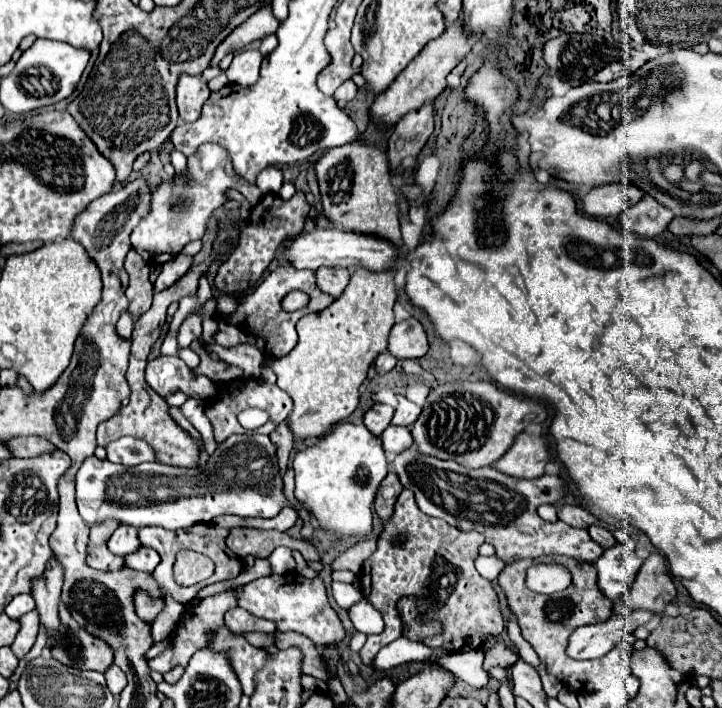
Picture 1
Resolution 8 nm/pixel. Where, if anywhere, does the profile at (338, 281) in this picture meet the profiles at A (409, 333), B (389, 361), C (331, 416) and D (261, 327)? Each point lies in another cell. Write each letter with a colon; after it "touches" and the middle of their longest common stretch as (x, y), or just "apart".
A: apart
B: apart
C: touches (345, 287)
D: touches (321, 289)

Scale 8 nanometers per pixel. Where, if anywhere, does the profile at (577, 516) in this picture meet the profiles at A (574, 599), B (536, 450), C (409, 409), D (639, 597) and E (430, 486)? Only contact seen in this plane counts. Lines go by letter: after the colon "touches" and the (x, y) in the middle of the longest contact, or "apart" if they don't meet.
A: apart
B: apart
C: apart
D: apart
E: touches (571, 525)

